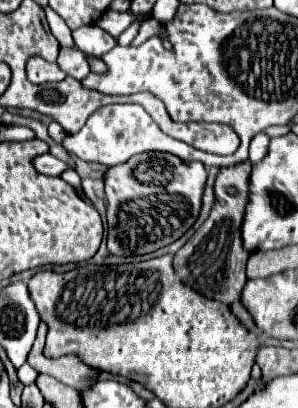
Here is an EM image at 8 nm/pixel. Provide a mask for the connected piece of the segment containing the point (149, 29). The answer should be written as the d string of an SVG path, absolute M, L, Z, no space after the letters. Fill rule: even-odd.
M154 18L141 24L141 33L131 41L131 47L139 47L143 41L147 41L147 39L151 39L151 37L159 37L159 39L167 37L163 24Z

